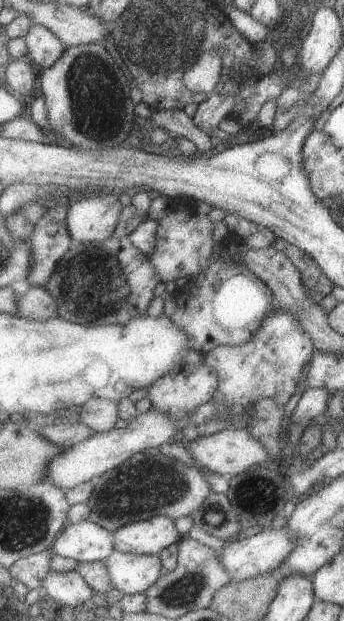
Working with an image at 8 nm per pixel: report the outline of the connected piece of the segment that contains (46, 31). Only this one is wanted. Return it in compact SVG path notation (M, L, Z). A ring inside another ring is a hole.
M34 25L27 41L29 58L40 70L53 67L69 49L54 31L45 26Z

